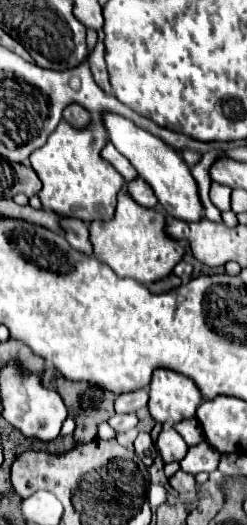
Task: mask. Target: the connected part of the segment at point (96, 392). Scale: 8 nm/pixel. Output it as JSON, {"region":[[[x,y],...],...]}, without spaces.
{"region":[[[52,365],[46,367],[46,371],[42,375],[42,383],[44,383],[44,387],[54,389],[54,391],[58,391],[62,395],[70,417],[76,421],[76,431],[74,431],[74,441],[76,443],[86,443],[86,441],[94,439],[96,437],[96,427],[102,421],[108,421],[114,415],[116,395],[112,391],[100,387],[100,385],[94,385],[94,383],[88,383],[88,381],[68,381]]]}

